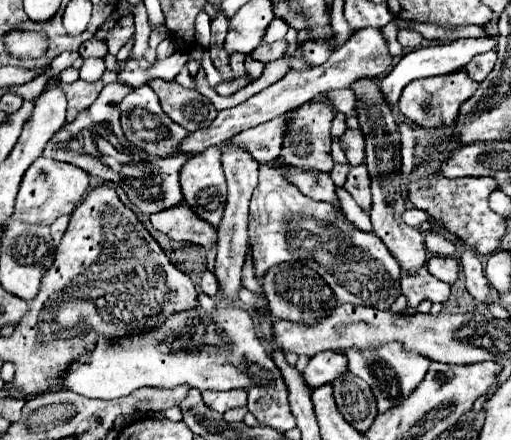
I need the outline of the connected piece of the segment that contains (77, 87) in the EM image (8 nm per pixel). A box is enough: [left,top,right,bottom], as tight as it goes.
[46,79,104,121]

